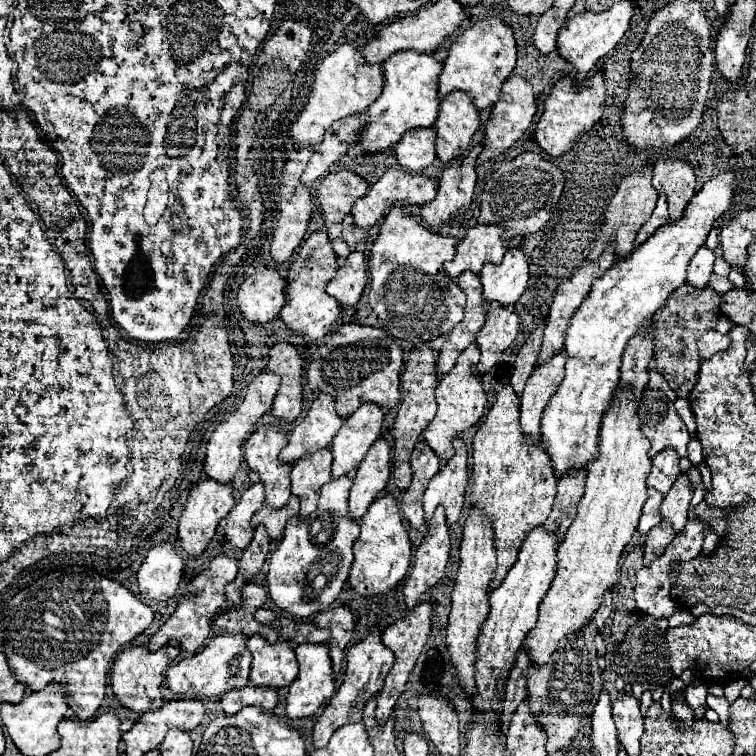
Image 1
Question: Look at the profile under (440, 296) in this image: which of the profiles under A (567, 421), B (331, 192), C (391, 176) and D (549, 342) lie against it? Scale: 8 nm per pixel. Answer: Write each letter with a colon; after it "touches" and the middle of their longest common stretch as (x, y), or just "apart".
A: apart
B: apart
C: touches (390, 209)
D: apart

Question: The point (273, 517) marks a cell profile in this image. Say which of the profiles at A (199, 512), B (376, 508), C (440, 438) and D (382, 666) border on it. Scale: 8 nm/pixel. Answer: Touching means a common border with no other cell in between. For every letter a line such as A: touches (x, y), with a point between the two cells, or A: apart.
A: apart
B: apart
C: apart
D: apart

